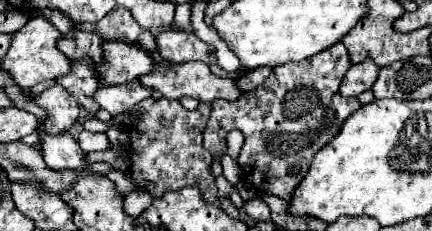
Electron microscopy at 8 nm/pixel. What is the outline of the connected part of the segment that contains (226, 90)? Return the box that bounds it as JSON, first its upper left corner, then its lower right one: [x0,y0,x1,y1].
[140,51,242,103]

